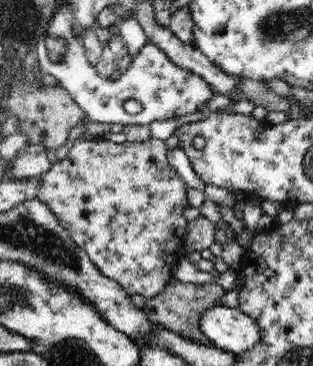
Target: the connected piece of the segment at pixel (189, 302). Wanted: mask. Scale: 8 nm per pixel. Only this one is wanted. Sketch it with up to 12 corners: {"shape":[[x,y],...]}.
{"shape":[[215,277],[174,279],[142,309],[154,324],[211,344],[199,328],[204,310],[225,304]]}

